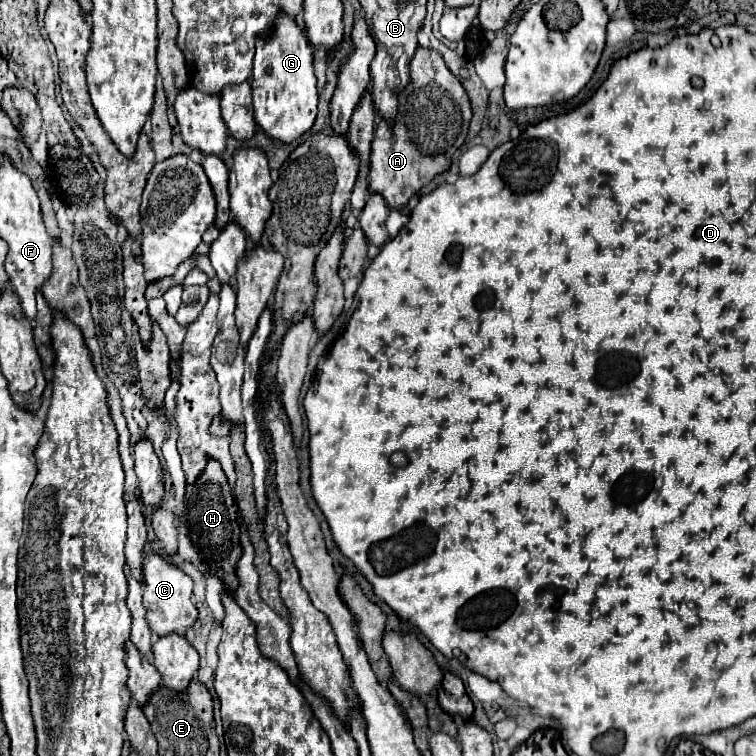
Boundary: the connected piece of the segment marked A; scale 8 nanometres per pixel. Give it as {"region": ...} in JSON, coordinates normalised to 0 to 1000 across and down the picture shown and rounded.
{"region":[[[553,61],[548,77],[542,79],[542,111],[526,130],[521,167],[516,169],[508,159],[503,159],[492,188],[487,230],[487,251],[492,259],[476,283],[476,302],[481,304],[487,323],[503,328],[513,320],[513,272],[521,278],[534,275],[558,246],[569,243],[574,233],[595,222],[601,201],[614,190],[608,183],[616,183],[622,159],[624,143],[608,106],[590,90],[579,69]]]}

